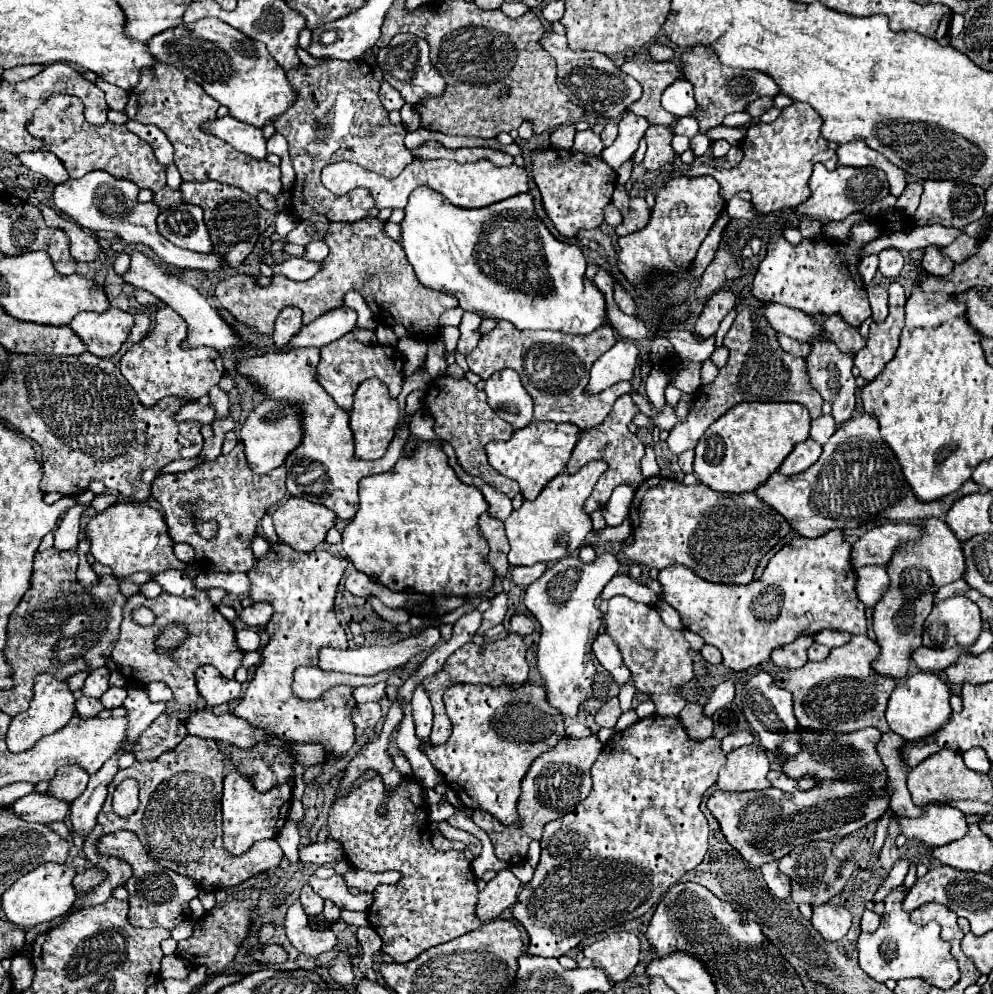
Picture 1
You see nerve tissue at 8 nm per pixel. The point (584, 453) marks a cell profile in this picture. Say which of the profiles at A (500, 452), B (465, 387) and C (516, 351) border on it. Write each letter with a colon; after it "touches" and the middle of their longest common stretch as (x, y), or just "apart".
A: touches (572, 450)
B: apart
C: touches (607, 415)

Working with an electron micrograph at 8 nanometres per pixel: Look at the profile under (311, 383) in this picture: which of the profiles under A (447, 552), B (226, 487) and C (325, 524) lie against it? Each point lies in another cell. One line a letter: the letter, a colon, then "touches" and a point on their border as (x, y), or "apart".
A: touches (368, 476)
B: touches (286, 477)
C: touches (315, 503)

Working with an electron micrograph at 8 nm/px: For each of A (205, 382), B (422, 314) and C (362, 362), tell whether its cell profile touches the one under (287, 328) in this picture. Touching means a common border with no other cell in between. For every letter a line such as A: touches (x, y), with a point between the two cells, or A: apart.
A: apart
B: touches (282, 310)
C: apart

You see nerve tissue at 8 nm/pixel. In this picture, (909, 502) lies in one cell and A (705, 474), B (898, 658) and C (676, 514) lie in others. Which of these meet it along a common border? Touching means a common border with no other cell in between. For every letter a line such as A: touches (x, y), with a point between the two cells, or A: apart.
A: touches (765, 481)
B: touches (933, 516)
C: touches (774, 509)

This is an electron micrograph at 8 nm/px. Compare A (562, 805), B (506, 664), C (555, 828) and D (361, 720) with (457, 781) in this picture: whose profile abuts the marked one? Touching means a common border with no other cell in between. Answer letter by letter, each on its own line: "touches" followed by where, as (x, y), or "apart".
A: touches (519, 793)
B: touches (465, 683)
C: apart
D: apart

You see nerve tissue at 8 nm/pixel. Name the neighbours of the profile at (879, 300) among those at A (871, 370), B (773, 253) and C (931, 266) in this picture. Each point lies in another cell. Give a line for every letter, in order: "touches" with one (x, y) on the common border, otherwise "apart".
A: touches (888, 309)
B: touches (868, 300)
C: apart

